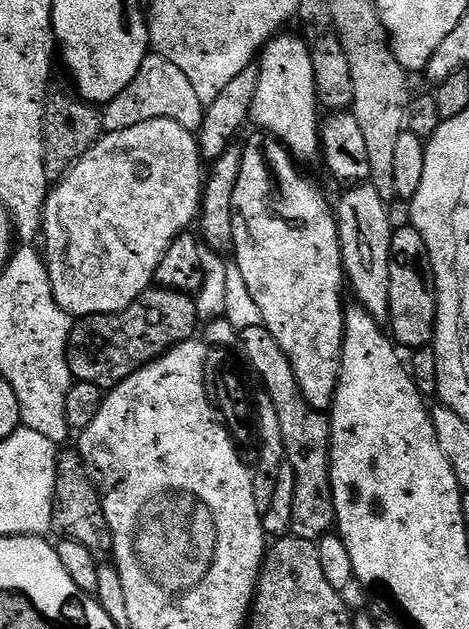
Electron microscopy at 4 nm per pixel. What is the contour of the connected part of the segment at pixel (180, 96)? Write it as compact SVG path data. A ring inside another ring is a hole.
M151 53L141 69L137 69L137 77L133 77L133 81L129 81L129 85L125 85L125 89L121 89L121 93L102 108L101 114L104 132L133 129L133 125L141 125L141 121L168 119L177 121L177 125L187 131L197 133L205 121L205 104L201 97L197 97L193 81L189 81L173 61L165 61L165 57Z

